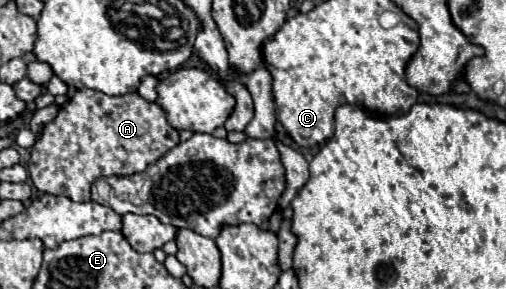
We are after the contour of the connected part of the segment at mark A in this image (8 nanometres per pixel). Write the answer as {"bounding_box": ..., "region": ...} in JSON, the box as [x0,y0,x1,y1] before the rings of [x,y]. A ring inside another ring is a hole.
{"bounding_box":[27,89,179,201],"region":[[[79,89],[39,133],[31,147],[27,171],[41,193],[91,201],[91,183],[95,179],[141,173],[179,141],[179,131],[167,123],[163,107],[145,101],[139,93],[109,97],[95,89]]]}

